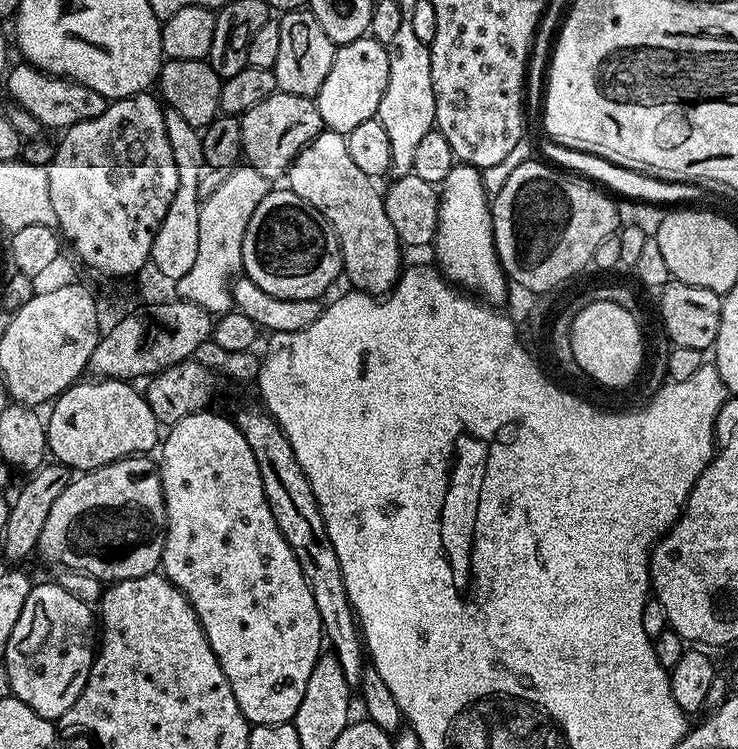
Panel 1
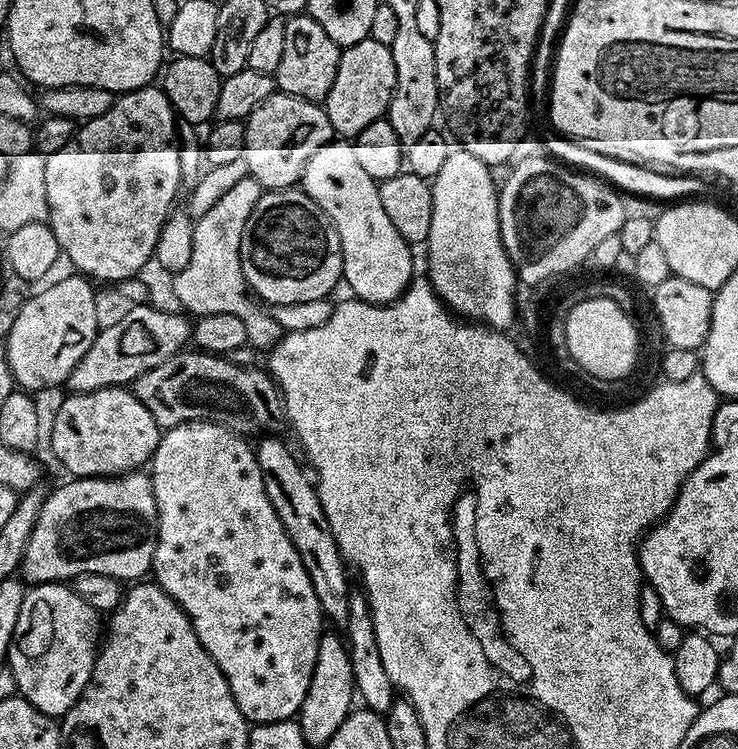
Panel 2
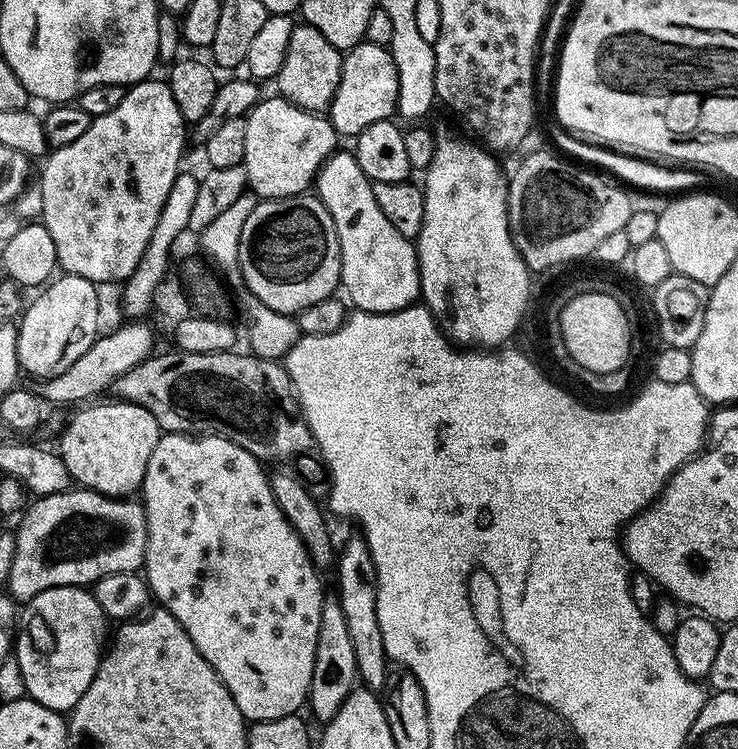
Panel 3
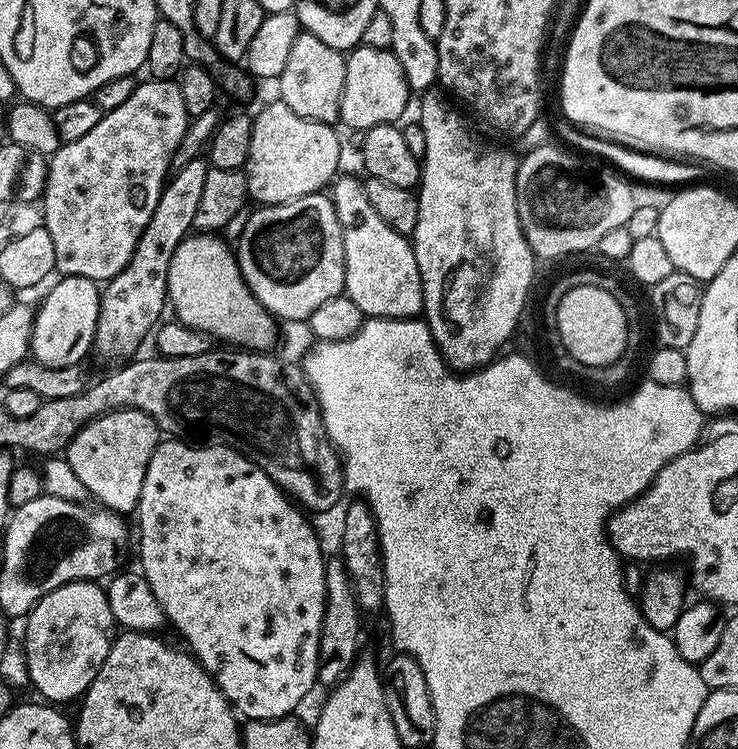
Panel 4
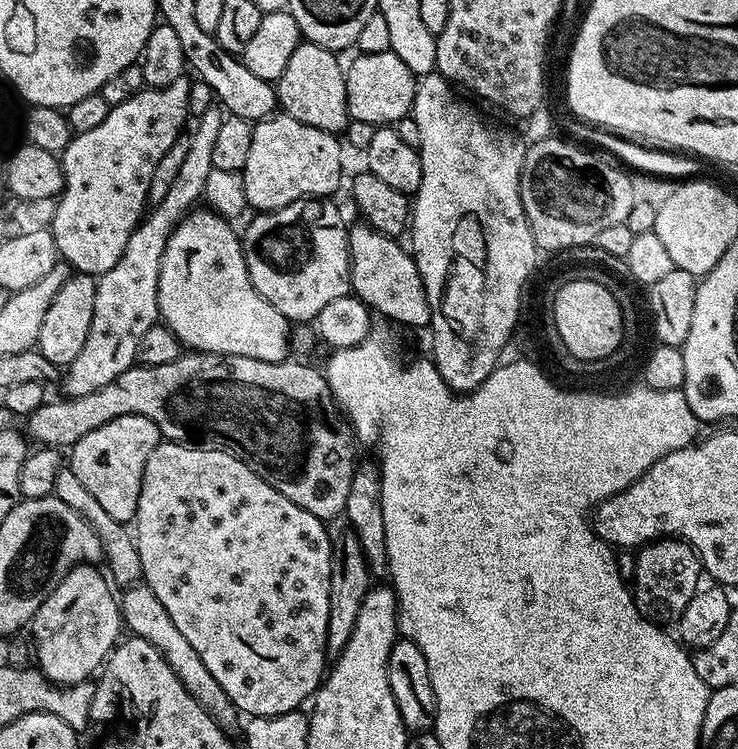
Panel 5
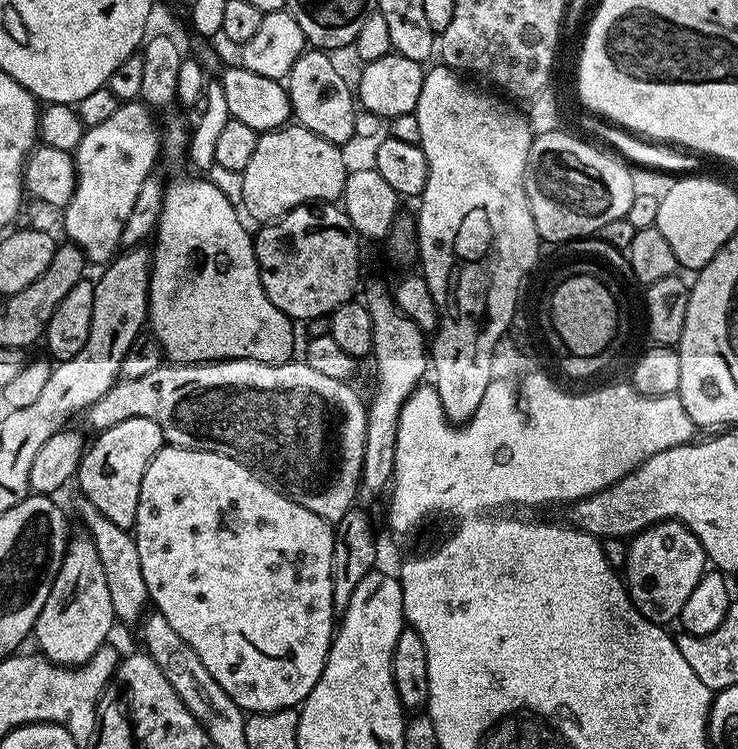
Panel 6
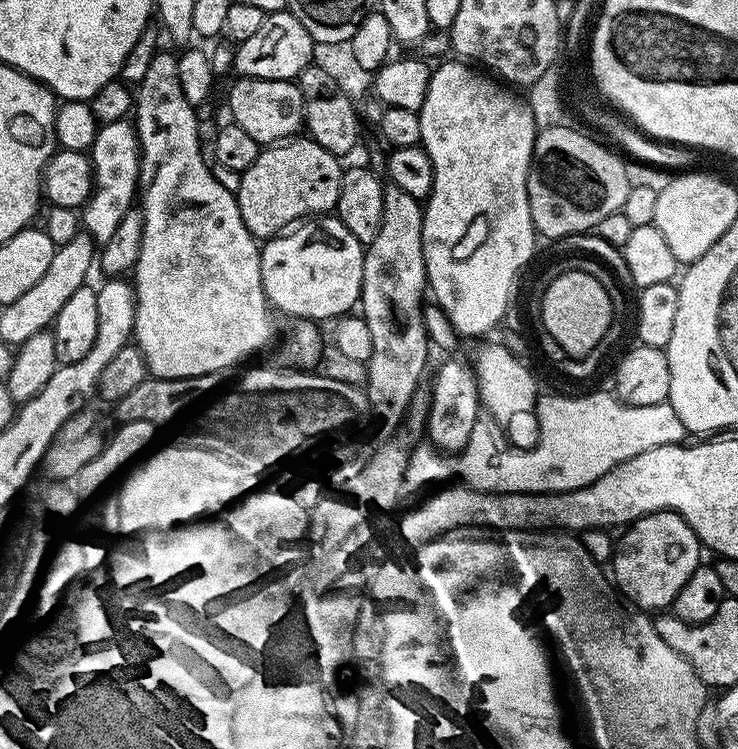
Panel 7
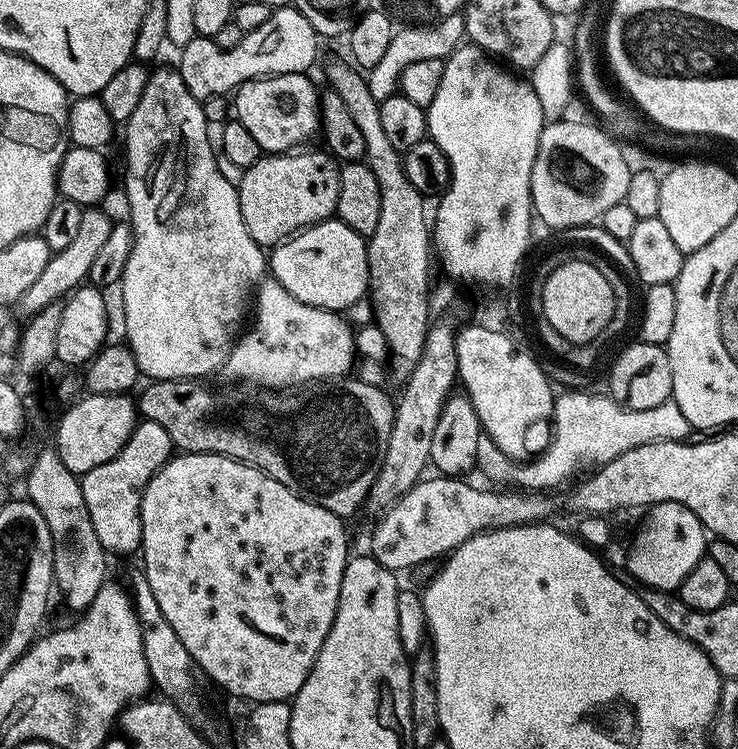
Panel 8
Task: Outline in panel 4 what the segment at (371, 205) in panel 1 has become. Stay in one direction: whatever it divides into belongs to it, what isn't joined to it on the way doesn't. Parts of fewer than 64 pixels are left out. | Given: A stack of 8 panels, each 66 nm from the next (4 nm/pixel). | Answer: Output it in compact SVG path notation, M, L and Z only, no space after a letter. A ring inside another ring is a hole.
M337 175L330 185L332 205L342 226L344 292L368 318L410 320L419 317L424 311L424 291L411 239L386 226L374 206L370 206L363 183L344 175Z

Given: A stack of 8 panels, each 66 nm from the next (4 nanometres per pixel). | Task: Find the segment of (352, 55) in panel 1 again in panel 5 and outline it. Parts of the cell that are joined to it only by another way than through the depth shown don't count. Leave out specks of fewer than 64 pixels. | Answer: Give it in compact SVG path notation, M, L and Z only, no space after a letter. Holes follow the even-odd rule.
M386 51L382 54L360 54L357 60L347 65L344 81L346 82L346 98L348 99L348 114L353 121L371 126L392 126L403 116L409 115L414 102L418 77L398 58L398 54Z

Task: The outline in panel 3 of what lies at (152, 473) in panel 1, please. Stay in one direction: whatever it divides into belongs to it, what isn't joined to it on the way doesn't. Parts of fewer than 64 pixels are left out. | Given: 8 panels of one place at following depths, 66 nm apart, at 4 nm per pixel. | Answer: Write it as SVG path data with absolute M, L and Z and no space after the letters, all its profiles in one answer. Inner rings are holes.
M73 486L66 492L41 496L35 503L15 529L14 562L7 586L13 600L27 602L51 588L92 586L107 575L143 569L148 531L139 499L103 496Z

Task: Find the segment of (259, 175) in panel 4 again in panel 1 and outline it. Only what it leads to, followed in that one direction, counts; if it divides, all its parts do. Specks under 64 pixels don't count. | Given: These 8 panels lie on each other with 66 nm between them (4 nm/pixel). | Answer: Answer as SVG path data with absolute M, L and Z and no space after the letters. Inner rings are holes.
M279 90L270 98L258 102L258 106L250 106L250 110L240 117L240 125L244 147L242 156L247 167L258 170L258 174L270 182L276 182L279 176L281 179L296 160L296 155L324 128L313 97L286 94Z

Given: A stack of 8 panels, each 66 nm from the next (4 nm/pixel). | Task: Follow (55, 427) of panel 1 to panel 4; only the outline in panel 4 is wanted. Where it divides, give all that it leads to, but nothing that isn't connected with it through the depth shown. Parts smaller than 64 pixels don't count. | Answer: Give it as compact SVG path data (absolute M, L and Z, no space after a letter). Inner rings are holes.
M123 408L117 412L108 412L82 426L82 430L78 430L78 434L74 434L68 444L66 459L74 474L78 474L78 479L86 485L93 501L109 508L111 512L135 513L142 494L142 482L146 482L150 458L161 440L160 428L151 416Z

